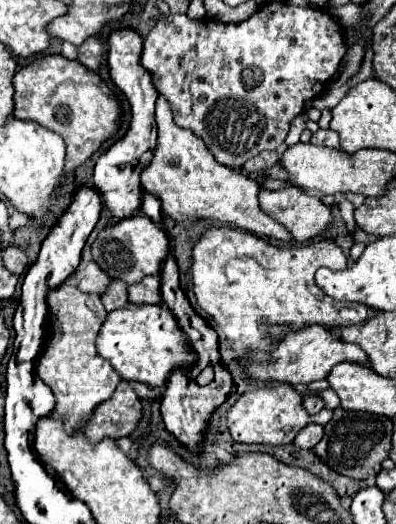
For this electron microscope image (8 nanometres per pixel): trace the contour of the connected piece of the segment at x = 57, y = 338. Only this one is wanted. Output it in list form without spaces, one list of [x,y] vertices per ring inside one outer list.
[[[62,284],[60,290],[50,292],[50,310],[54,314],[52,338],[38,360],[38,376],[48,384],[56,396],[56,412],[66,420],[72,432],[82,432],[84,424],[92,418],[96,406],[106,402],[118,382],[122,380],[110,362],[102,360],[96,352],[96,336],[106,320],[106,310],[98,294],[80,292],[74,286]]]

